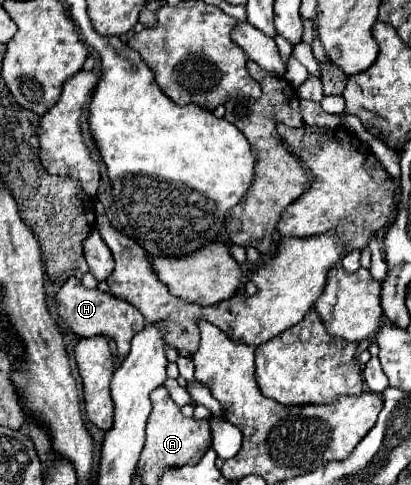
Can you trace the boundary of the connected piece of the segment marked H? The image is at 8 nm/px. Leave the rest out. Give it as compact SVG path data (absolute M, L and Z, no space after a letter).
M70 277L56 295L58 315L60 319L78 335L78 337L94 337L96 333L110 335L116 341L118 359L124 359L130 353L130 341L136 333L146 327L142 313L124 299L116 299L112 293L102 293L98 289L86 289L76 277Z

